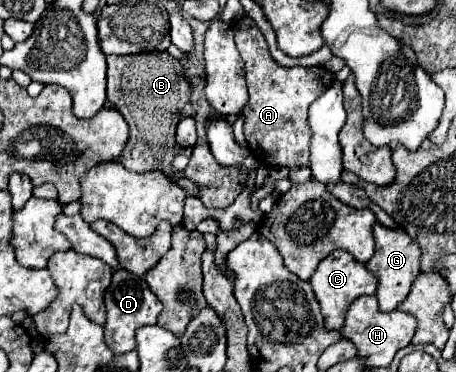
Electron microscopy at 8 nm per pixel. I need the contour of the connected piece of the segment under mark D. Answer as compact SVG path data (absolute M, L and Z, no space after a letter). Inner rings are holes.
M116 270L112 276L112 284L106 288L104 294L104 304L106 304L106 324L104 324L104 340L108 348L114 354L124 354L136 348L134 332L140 326L156 324L158 314L162 310L162 304L154 296L154 292L148 288L144 278L138 278L126 270Z

